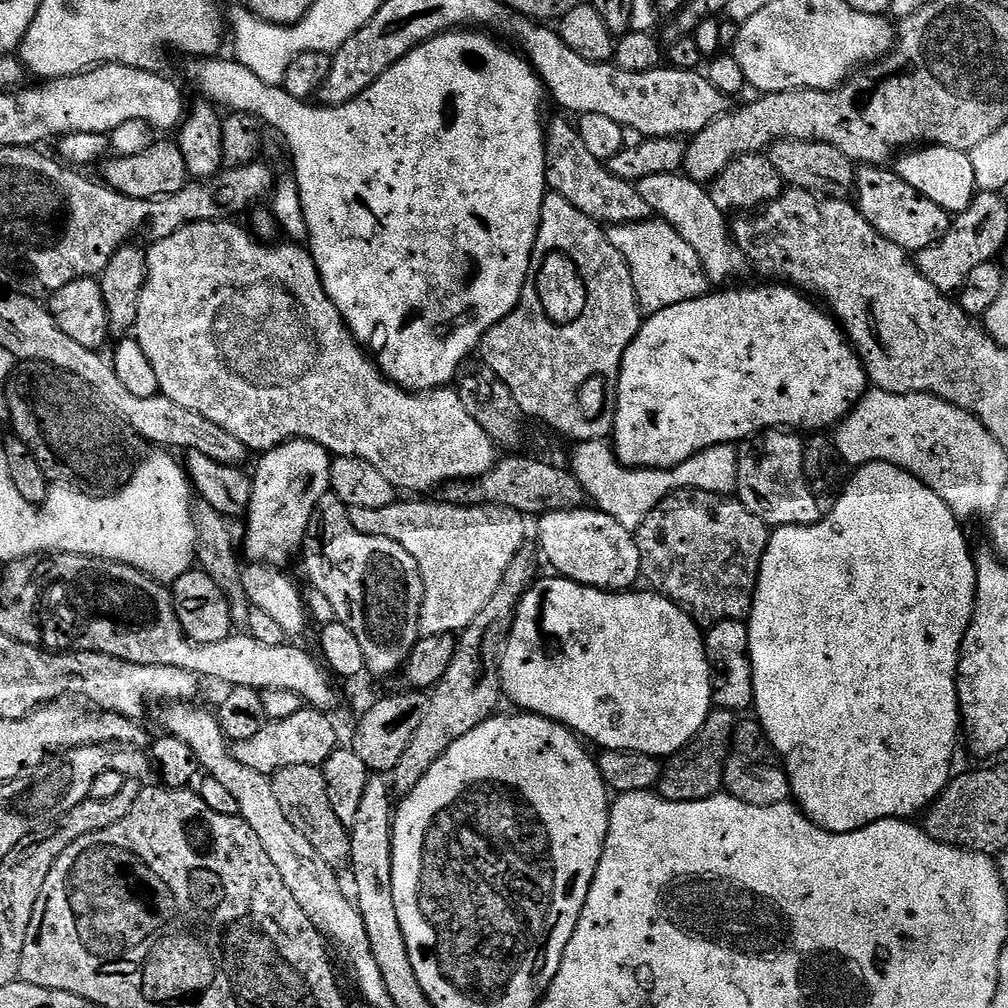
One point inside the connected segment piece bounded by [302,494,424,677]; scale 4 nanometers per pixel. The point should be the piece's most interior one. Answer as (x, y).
(376, 589)

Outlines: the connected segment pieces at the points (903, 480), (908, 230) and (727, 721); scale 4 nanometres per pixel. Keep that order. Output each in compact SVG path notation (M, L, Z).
M861 464L851 473L850 479L845 483L842 491L837 495L830 511L818 521L817 524L807 524L806 526L786 526L777 528L769 535L768 545L762 558L762 566L758 574L756 583L756 593L752 599L752 613L748 615L746 621L748 633L750 634L750 662L752 663L752 689L754 698L752 699L752 708L754 709L755 719L759 720L766 738L772 743L773 753L778 757L779 763L788 776L788 781L792 787L791 799L796 807L808 817L812 823L817 824L819 828L825 828L827 832L853 832L859 828L870 826L879 820L908 820L916 818L927 809L932 801L938 799L944 792L945 786L954 775L952 769L952 755L956 752L956 740L958 744L958 733L962 728L960 718L960 699L956 689L956 671L960 661L960 647L964 641L966 630L972 621L974 606L976 605L976 562L973 549L968 549L968 540L964 537L961 521L946 506L944 502L928 486L920 480L914 478L906 470L902 470L893 464Z
M860 166L854 172L854 203L860 212L894 246L903 252L915 254L934 246L948 233L953 217L938 202L930 202L914 186L910 186L892 170L881 170L876 166Z
M721 708L712 711L695 738L663 765L658 785L660 797L670 802L698 802L717 795L724 787L724 763L734 744L737 723L735 712Z

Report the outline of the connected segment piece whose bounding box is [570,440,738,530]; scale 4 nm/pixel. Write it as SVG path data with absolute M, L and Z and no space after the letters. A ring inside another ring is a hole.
M581 440L572 452L570 470L578 478L585 497L601 512L610 514L614 522L635 530L644 519L664 501L671 492L683 488L706 490L721 494L736 491L738 458L736 448L730 444L719 444L699 452L694 458L682 462L676 468L625 468L614 455L608 440Z

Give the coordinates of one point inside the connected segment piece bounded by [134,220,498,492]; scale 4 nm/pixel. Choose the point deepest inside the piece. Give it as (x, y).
(244, 334)

